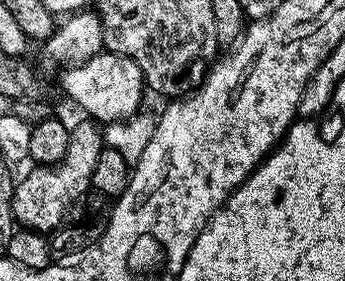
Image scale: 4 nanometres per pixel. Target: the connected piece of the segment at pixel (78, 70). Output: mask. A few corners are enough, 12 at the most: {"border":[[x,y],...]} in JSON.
{"border":[[106,50],[63,71],[63,88],[103,124],[142,107],[135,60]]}

